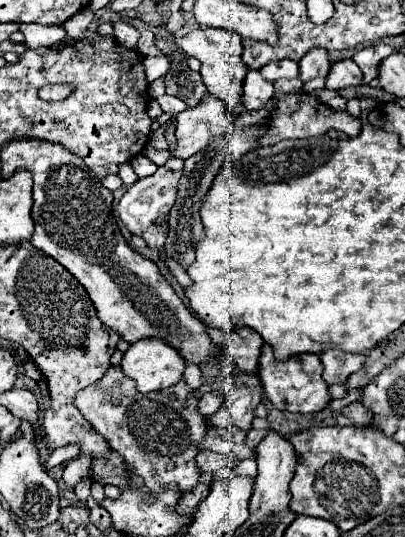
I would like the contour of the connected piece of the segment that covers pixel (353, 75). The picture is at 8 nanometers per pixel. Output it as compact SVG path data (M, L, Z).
M340 60L332 64L332 70L326 78L326 88L342 90L358 84L362 84L362 72L354 60Z

